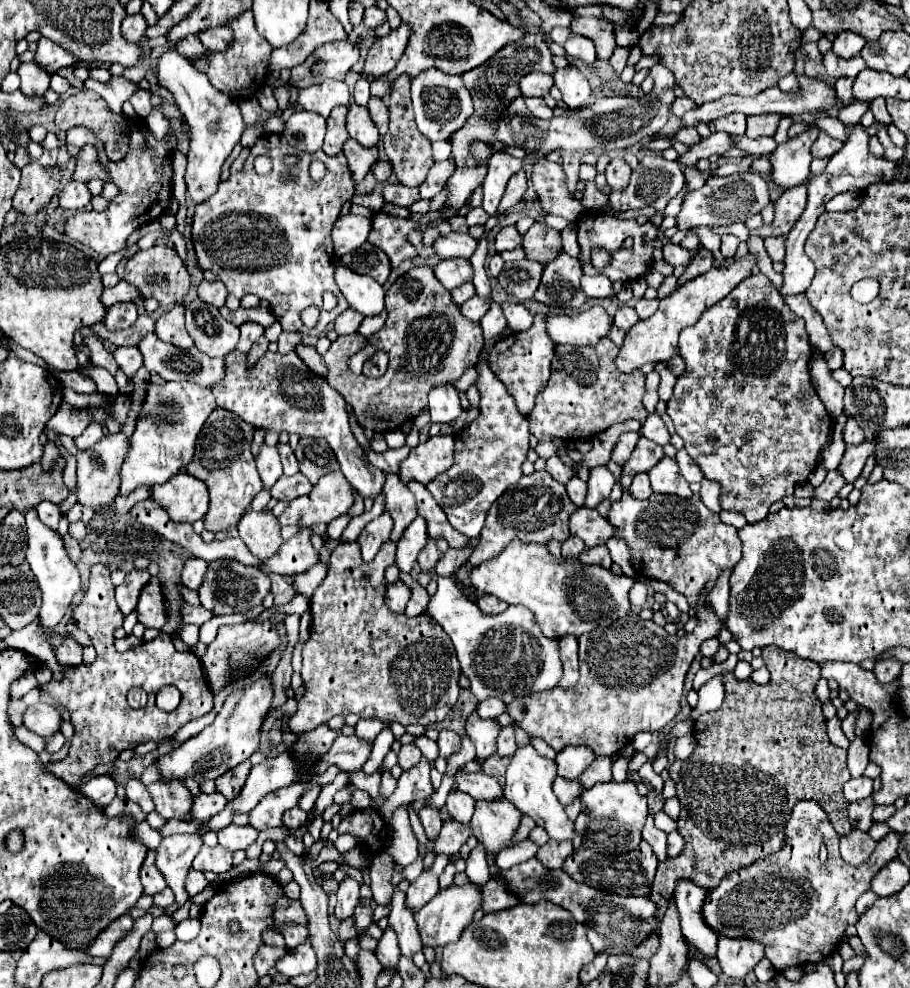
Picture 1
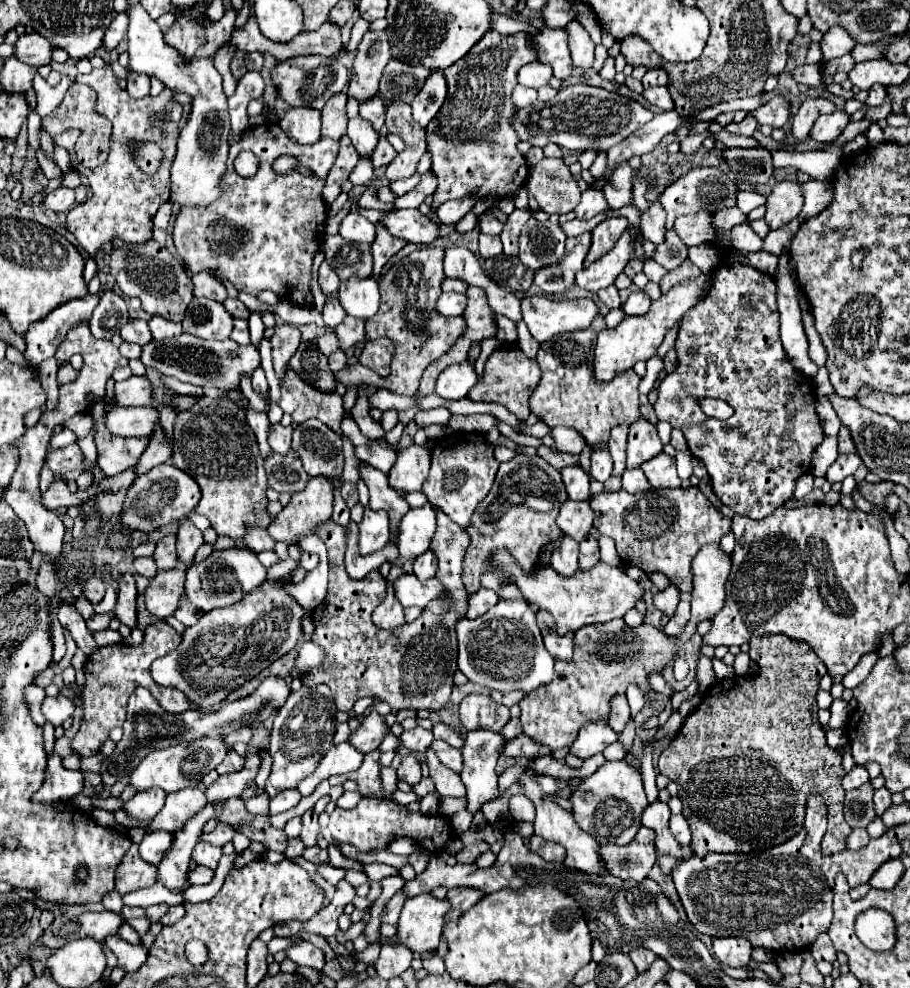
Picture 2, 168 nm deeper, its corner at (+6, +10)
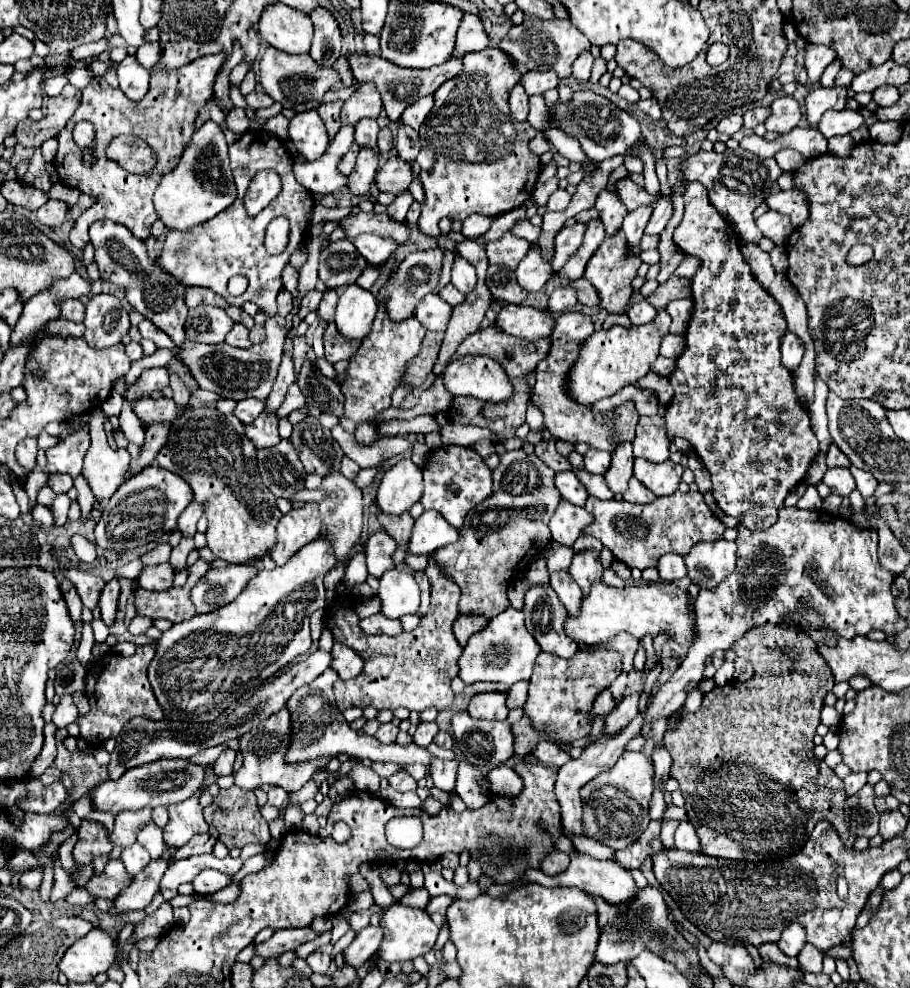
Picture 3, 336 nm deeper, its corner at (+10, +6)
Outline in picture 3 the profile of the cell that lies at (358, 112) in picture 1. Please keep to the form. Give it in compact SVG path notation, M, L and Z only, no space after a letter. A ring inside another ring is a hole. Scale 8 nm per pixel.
M360 149L356 167L354 167L352 175L348 177L348 185L346 185L354 197L368 195L372 181L374 181L374 175L376 175L376 169L378 169L376 153L370 149Z

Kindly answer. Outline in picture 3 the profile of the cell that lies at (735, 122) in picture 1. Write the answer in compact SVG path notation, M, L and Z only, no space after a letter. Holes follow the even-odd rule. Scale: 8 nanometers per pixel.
M728 115L728 117L724 117L724 119L716 125L716 129L718 129L720 133L728 133L728 135L736 133L740 127L742 127L742 115Z

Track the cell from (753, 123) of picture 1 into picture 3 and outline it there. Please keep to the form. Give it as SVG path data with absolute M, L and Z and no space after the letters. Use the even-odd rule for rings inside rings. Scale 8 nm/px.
M790 95L776 99L770 107L772 107L772 115L764 121L768 131L776 131L776 133L784 135L784 133L792 131L798 125L798 121L802 119L800 103Z

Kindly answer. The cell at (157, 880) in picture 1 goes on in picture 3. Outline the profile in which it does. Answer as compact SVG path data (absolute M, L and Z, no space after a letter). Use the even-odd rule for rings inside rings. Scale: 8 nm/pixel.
M116 859L116 861L108 861L108 865L104 867L102 873L98 873L98 875L94 873L94 877L88 879L84 889L92 897L116 899L120 895L120 891L130 885L130 881L132 881L132 877L126 873L122 861Z

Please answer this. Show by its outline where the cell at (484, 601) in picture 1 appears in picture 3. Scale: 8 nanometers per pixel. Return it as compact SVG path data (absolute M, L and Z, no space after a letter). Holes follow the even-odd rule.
M460 615L454 621L454 635L456 635L458 643L464 647L468 643L470 635L486 629L486 623L488 623L488 619L480 617L480 615Z

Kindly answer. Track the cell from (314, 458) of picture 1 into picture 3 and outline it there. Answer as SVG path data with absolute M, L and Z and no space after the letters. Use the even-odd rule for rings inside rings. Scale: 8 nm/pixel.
M306 417L302 423L296 423L290 441L298 451L306 473L324 477L330 471L340 469L344 453L332 437L330 429L324 429L316 417Z

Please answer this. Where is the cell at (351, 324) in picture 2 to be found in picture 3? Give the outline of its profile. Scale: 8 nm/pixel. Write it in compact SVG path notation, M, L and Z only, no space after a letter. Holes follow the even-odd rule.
M334 323L326 325L322 341L324 341L324 355L330 363L350 359L350 355L354 355L354 351L358 351L360 347L360 341L348 341L346 337L342 337L334 327Z

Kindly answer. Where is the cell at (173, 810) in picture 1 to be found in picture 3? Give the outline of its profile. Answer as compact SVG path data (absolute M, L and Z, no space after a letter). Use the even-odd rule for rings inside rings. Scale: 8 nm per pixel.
M146 807L142 811L122 811L116 817L114 829L110 833L110 841L120 847L128 847L136 841L138 831L152 819L152 809Z

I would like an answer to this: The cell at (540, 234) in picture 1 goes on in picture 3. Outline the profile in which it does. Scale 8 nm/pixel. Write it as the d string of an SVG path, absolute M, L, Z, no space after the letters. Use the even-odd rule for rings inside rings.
M536 247L530 249L530 255L526 255L526 259L522 259L522 263L516 269L518 283L524 291L540 291L544 283L550 279L550 275L552 275L552 265L544 263Z

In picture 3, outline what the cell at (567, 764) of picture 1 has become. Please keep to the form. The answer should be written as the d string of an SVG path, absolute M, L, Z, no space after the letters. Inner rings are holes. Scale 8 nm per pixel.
M632 693L624 697L624 701L610 715L606 715L604 719L606 735L618 733L622 727L626 727L626 723L630 723L630 719L634 719L634 715L638 713L638 701L640 701L640 693Z

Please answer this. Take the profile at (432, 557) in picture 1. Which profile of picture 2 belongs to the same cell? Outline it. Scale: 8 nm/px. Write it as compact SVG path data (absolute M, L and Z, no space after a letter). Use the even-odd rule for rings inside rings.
M426 551L422 555L418 555L414 559L414 575L418 579L428 579L428 577L434 577L436 575L436 555L432 551Z

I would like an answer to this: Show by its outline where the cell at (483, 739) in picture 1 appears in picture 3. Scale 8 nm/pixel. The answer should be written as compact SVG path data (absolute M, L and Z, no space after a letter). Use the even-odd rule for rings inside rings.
M490 691L490 693L478 693L478 695L474 695L470 705L468 705L468 713L474 719L504 721L508 717L506 693L504 691Z

